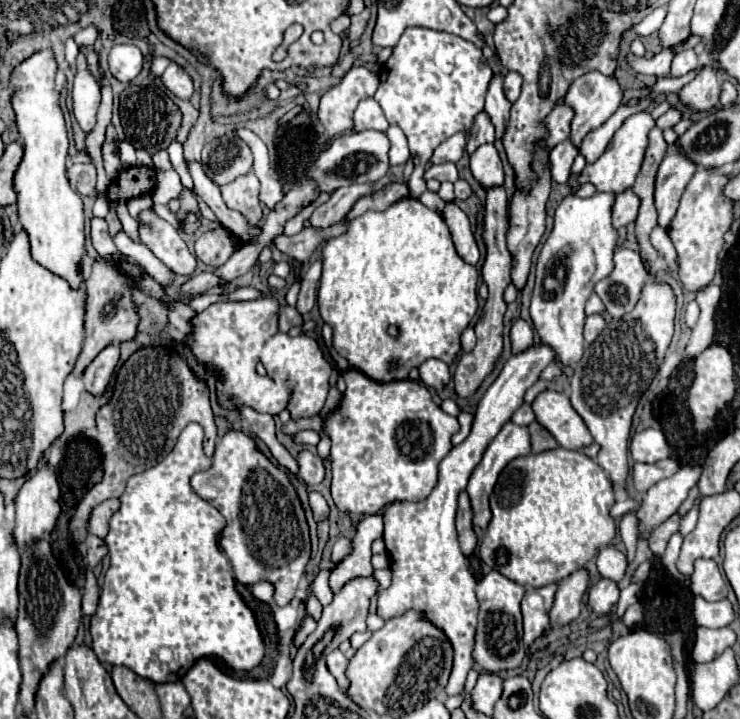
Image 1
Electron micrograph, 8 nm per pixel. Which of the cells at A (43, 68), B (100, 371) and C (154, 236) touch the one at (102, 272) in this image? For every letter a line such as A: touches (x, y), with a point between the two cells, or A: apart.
A: touches (84, 279)
B: touches (97, 355)
C: apart

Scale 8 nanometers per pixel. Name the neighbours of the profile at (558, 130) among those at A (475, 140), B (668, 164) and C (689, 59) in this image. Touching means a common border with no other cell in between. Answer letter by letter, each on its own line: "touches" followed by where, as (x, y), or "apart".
A: apart
B: apart
C: apart

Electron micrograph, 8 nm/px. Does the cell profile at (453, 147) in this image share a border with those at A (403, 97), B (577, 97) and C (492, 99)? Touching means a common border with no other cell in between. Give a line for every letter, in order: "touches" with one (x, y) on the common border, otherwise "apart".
A: touches (444, 141)
B: apart
C: apart

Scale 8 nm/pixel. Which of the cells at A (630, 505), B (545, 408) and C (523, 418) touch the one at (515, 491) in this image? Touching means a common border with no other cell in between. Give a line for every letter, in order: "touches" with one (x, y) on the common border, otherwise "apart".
A: touches (610, 509)
B: touches (569, 449)
C: apart

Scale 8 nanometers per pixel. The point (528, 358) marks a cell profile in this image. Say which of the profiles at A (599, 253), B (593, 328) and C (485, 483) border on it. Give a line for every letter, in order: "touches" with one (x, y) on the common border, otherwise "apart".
A: touches (550, 349)
B: apart
C: touches (483, 453)

